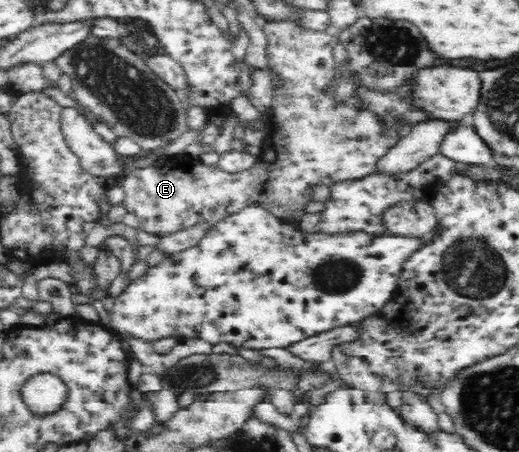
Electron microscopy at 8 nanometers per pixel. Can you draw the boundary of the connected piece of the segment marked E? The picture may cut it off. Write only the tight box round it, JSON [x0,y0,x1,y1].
[119,19,400,236]

